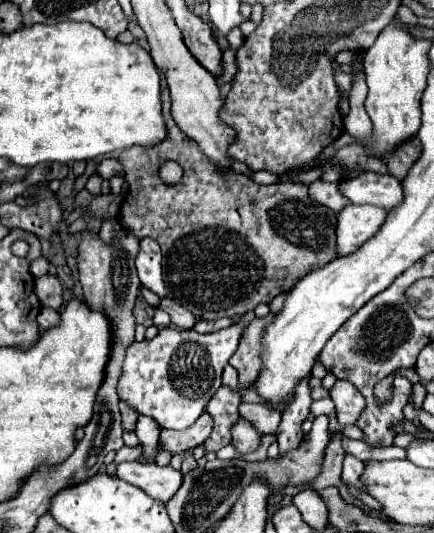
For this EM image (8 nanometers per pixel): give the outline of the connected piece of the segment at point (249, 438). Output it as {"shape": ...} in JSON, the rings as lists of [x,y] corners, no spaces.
{"shape":[[[239,419],[235,425],[233,425],[233,429],[231,429],[231,433],[233,433],[233,447],[239,451],[239,453],[249,453],[249,451],[255,451],[257,449],[257,445],[259,445],[259,433],[257,433],[257,429],[247,421],[247,419]]]}

